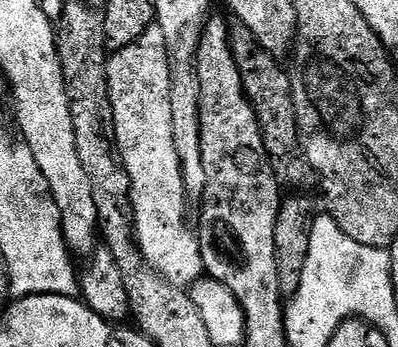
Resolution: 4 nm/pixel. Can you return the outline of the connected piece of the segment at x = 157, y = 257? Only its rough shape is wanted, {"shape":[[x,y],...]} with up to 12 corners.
{"shape":[[164,31],[111,52],[116,152],[138,249],[204,276],[172,143]]}

